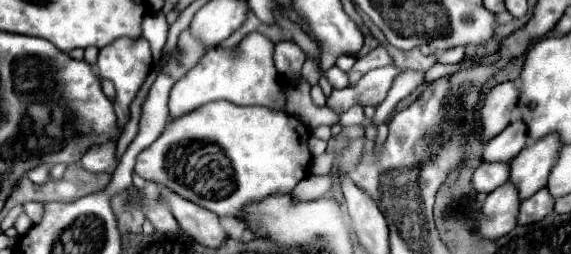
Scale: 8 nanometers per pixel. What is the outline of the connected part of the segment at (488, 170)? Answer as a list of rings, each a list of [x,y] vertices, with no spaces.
[[[480,164],[472,176],[472,188],[476,192],[494,192],[500,184],[506,184],[508,180],[508,164]]]

